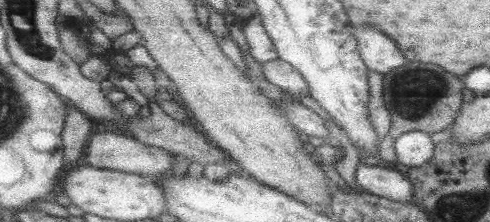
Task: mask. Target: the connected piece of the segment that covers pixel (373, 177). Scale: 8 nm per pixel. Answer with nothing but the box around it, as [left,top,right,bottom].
[355,164,421,206]

